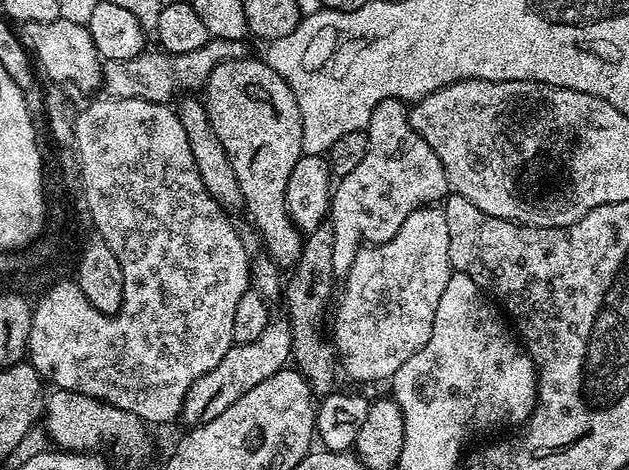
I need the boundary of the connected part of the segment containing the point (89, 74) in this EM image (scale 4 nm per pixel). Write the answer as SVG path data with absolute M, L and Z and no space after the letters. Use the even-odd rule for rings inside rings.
M59 19L52 23L28 23L21 26L20 33L28 42L40 69L42 64L41 72L43 74L46 72L51 77L49 79L51 82L65 83L67 86L75 85L76 88L90 93L101 86L103 60L98 56L96 45L92 43L92 35L85 24L81 20L66 20Z

